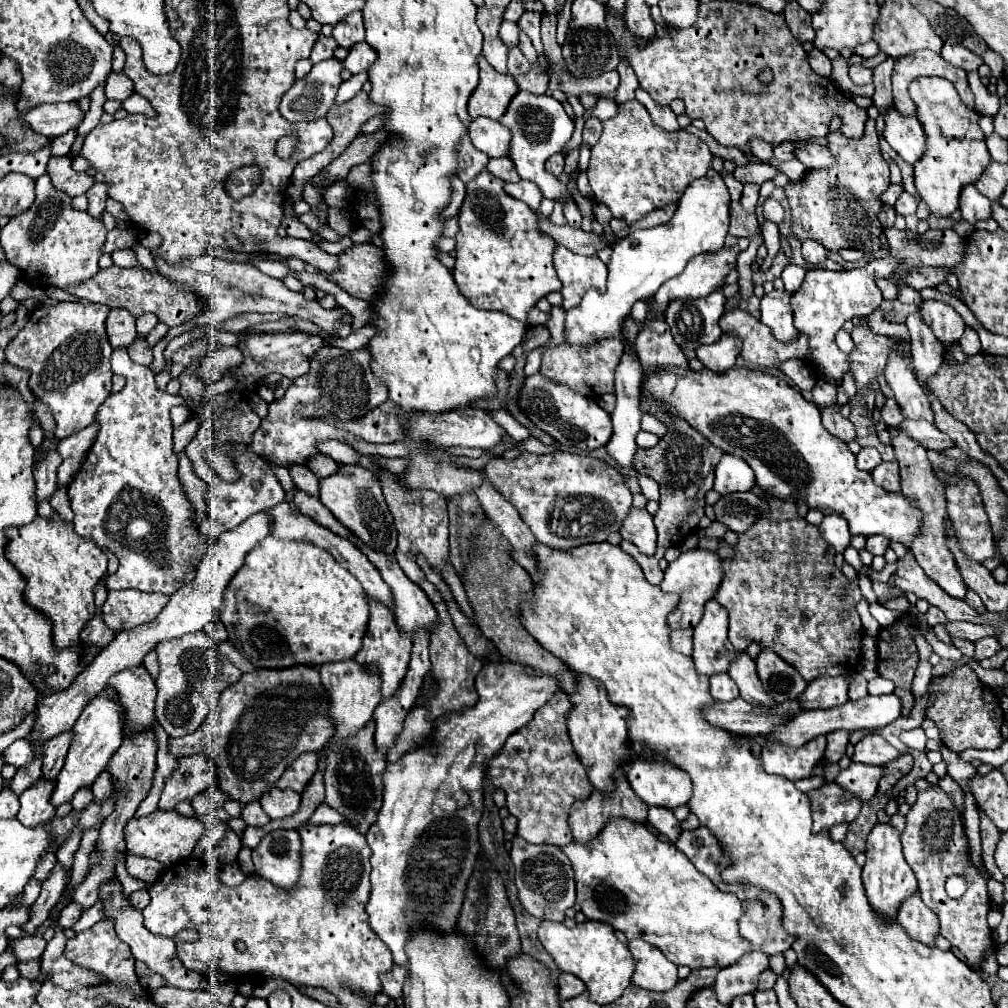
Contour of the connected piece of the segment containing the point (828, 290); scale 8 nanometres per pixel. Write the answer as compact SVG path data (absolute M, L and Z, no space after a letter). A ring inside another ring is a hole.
M890 256L875 258L865 268L857 268L857 270L831 272L831 270L813 268L807 272L799 292L791 296L791 308L795 312L795 328L809 336L813 360L821 366L819 374L825 380L841 382L849 366L847 354L841 352L835 344L835 332L843 326L845 320L853 316L869 316L881 306L883 296L881 296L881 290L875 286L875 279L889 277L898 266L899 262Z

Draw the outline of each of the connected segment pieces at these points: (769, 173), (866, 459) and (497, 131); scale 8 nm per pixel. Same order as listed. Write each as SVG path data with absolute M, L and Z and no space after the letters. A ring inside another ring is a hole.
M747 164L747 166L737 166L733 176L741 182L741 184L747 184L747 182L753 182L753 184L763 184L765 180L773 180L777 174L781 174L775 166L771 164Z
M871 446L861 448L861 452L857 454L857 468L871 472L877 464L881 464L881 454Z
M475 118L469 126L469 138L473 146L481 152L485 152L489 158L507 156L511 134L505 126L497 124L489 118Z

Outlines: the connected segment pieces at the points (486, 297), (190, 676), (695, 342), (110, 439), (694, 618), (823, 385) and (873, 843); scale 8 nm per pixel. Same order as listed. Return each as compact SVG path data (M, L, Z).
M483 170L467 184L467 196L459 214L453 278L459 292L483 310L499 310L527 324L527 314L547 294L561 290L553 268L553 238L537 230L537 214L503 190L503 180Z
M203 630L185 634L177 640L161 642L157 644L155 652L159 660L159 676L155 680L155 716L169 736L185 736L195 732L211 714L213 706L217 706L221 692L227 686L239 682L239 678L243 676L243 672L217 650L217 646Z
M713 292L701 300L675 300L665 312L665 322L671 328L675 342L681 348L697 350L703 344L713 344L721 338L719 318L725 310L723 292Z
M115 348L111 356L113 374L119 374L127 380L125 388L115 396L109 396L101 410L97 412L95 422L99 424L97 438L87 452L87 458L69 484L69 500L71 510L75 512L73 526L79 536L93 540L99 548L107 546L119 558L119 570L109 574L107 588L123 590L135 588L143 592L161 592L173 594L181 588L181 582L191 566L199 564L199 558L213 548L213 542L203 546L199 538L199 530L191 522L191 504L181 490L181 482L177 478L177 456L173 454L173 426L169 420L169 408L183 404L185 400L177 394L171 396L167 392L157 390L153 380L153 370L133 362L127 354L127 348Z
M695 548L689 552L683 552L677 560L673 560L667 570L665 570L665 578L659 584L663 592L677 592L681 596L679 606L667 616L667 622L671 628L689 628L689 626L697 626L697 622L701 620L703 614L703 606L707 600L711 600L717 592L717 586L721 584L723 578L723 566L721 566L721 558L717 552L713 550L703 550L703 548Z
M817 382L811 392L813 392L813 404L817 404L819 408L837 404L837 386L829 382Z
M877 824L869 838L867 838L867 862L863 866L863 886L865 886L865 894L869 898L869 904L883 912L885 916L889 914L891 918L897 914L899 904L909 896L917 892L917 880L915 874L911 870L911 866L905 862L903 852L901 852L901 840L899 840L899 832L889 826L889 824Z

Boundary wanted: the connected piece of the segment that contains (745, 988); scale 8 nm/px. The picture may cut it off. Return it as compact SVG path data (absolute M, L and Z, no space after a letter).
M749 952L737 964L721 968L715 978L715 992L723 1004L729 1004L735 996L749 994L757 990L757 978L763 970L769 968L769 954Z

